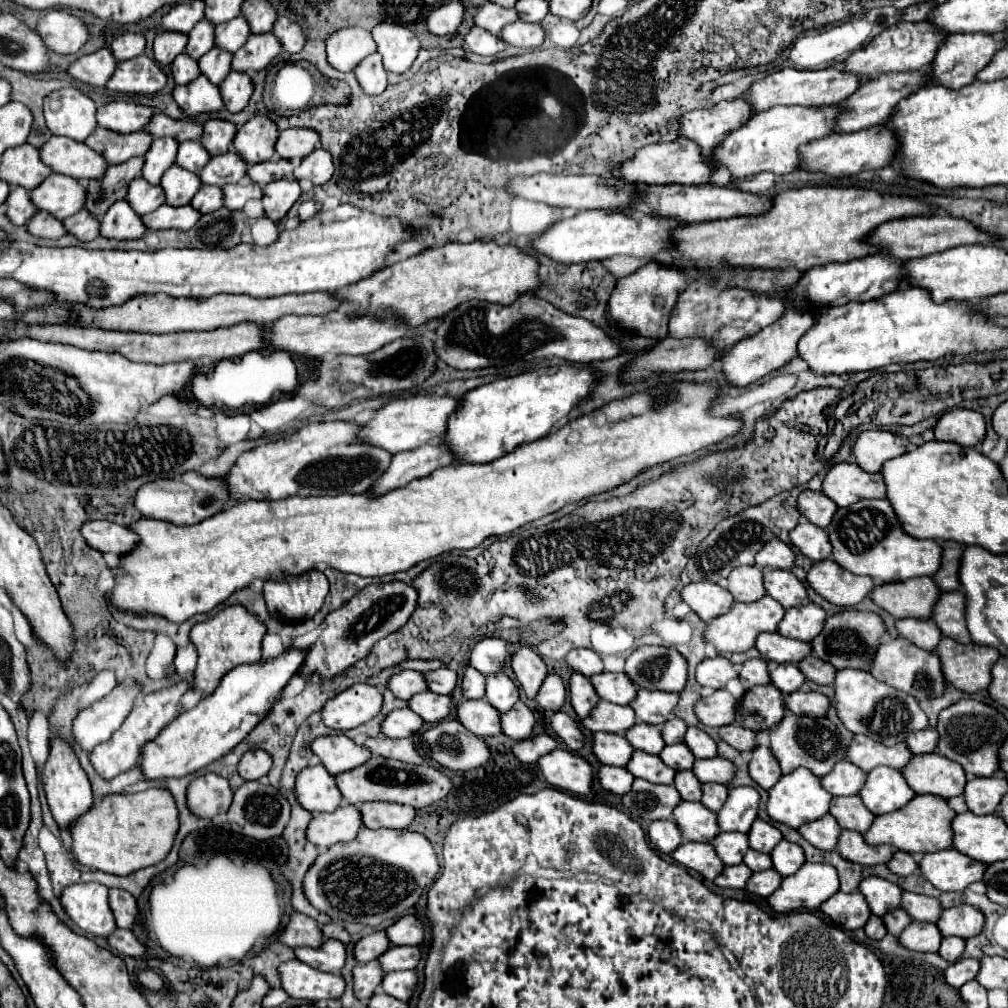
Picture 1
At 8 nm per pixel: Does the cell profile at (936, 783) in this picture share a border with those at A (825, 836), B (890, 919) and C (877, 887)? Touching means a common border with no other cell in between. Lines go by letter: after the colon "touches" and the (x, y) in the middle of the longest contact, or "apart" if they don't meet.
A: apart
B: apart
C: apart

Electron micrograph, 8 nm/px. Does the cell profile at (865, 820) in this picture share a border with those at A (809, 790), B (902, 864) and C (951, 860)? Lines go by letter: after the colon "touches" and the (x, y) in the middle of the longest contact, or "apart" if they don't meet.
A: touches (830, 804)
B: apart
C: apart

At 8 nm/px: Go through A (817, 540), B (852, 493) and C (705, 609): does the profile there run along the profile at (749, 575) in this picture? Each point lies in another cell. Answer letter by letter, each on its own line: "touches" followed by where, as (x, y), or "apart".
A: apart
B: apart
C: touches (730, 593)

